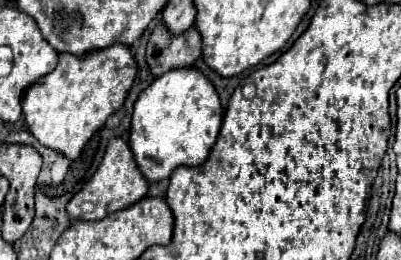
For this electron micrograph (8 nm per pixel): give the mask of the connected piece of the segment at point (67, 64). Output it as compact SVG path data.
M112 45L84 55L60 53L54 71L34 83L22 99L22 113L30 133L46 147L76 159L88 139L116 113L136 79L136 59L128 45Z

